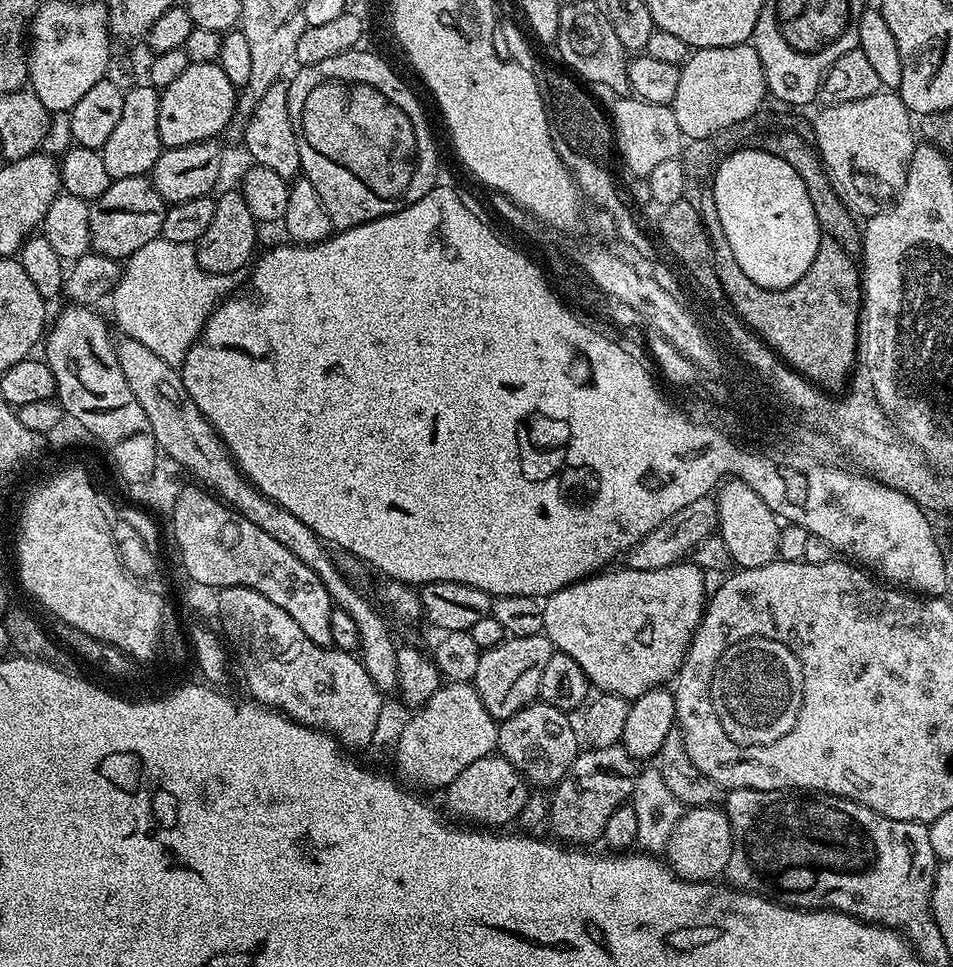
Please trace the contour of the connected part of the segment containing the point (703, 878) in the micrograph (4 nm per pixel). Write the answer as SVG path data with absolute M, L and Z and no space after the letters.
M723 807L690 808L680 817L666 849L666 863L677 877L693 882L712 882L728 871L732 831Z

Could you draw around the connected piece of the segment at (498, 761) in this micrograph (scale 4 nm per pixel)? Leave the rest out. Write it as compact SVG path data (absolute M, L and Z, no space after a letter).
M499 754L483 756L477 762L472 762L458 778L445 789L446 804L456 816L466 816L469 823L489 828L499 829L519 817L522 806L526 806L526 798L530 795L530 784L511 761Z

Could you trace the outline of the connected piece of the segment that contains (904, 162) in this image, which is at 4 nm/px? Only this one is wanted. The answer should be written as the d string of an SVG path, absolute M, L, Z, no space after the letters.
M881 90L870 94L870 98L858 98L858 102L830 104L821 109L812 124L811 139L814 141L816 151L820 153L821 162L828 169L834 190L857 217L877 216L895 201L900 195L902 186L906 186L910 158L918 143L913 113L908 111L899 91L896 90Z

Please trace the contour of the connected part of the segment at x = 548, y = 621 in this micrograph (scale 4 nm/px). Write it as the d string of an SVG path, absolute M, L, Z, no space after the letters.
M692 562L671 564L658 570L630 570L623 566L617 568L617 572L604 570L579 580L577 584L567 584L562 590L547 597L543 601L542 632L555 651L570 654L570 658L582 666L593 689L600 688L596 690L621 696L623 700L631 702L652 688L667 685L679 672L696 627L704 617L705 573Z

